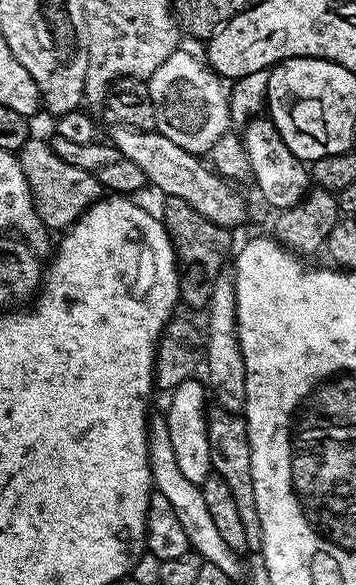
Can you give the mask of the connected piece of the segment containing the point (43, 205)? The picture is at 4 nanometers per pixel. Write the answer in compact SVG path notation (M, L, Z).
M37 135L30 136L28 143L19 151L19 160L23 167L23 175L29 181L29 190L33 192L33 206L38 217L46 226L68 227L102 196L103 190L87 171L51 159L50 149L48 140L40 141Z

